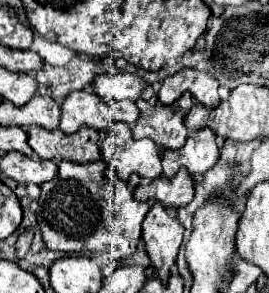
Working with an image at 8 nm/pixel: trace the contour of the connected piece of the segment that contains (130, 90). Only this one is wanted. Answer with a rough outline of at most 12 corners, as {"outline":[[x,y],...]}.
{"outline":[[100,74],[94,92],[106,100],[138,100],[136,74]]}

